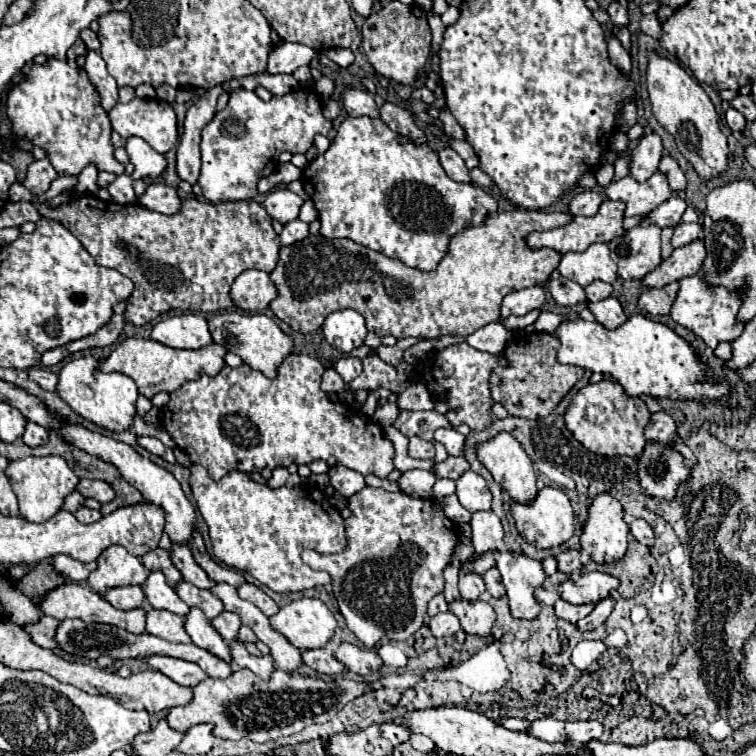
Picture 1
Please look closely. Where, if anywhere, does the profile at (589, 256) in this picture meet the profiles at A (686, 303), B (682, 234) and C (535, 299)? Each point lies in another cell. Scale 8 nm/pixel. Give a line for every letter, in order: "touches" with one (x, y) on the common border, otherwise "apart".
A: apart
B: apart
C: apart

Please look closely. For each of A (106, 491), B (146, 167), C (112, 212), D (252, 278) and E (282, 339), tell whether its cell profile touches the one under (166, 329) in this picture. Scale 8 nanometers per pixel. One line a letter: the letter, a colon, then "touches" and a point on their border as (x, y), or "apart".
A: apart
B: apart
C: touches (190, 311)
D: apart
E: touches (209, 331)

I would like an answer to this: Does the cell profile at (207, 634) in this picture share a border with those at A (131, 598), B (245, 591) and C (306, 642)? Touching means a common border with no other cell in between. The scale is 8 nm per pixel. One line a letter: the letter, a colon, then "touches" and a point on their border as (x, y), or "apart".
A: apart
B: apart
C: apart

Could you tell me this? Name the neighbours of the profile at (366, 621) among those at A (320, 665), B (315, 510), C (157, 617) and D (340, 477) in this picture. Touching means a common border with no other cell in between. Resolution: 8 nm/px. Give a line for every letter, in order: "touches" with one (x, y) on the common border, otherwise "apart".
A: apart
B: touches (324, 554)
C: apart
D: touches (356, 492)

